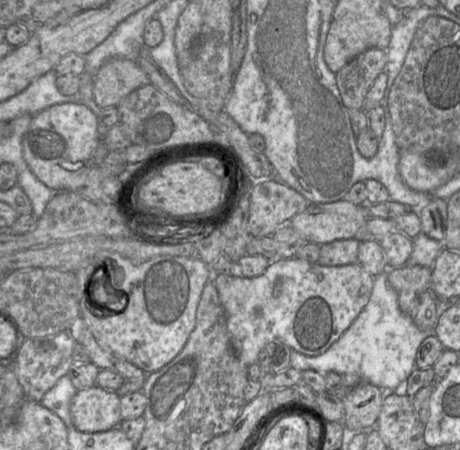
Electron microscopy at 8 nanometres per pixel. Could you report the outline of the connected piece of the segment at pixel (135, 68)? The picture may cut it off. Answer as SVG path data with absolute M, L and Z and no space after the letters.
M113 58L94 76L93 97L101 108L117 107L131 92L148 84L148 76L136 61Z

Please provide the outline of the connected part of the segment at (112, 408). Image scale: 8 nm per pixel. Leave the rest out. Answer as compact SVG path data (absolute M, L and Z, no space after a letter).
M97 385L78 390L70 404L71 419L80 432L105 432L119 427L120 396Z

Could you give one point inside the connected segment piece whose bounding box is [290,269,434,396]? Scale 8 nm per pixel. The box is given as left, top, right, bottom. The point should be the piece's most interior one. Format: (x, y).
(380, 346)

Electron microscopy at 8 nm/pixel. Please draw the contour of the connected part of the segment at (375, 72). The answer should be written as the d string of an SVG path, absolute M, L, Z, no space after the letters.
M370 48L359 54L336 73L342 102L348 109L362 109L376 77L385 71L386 50Z

